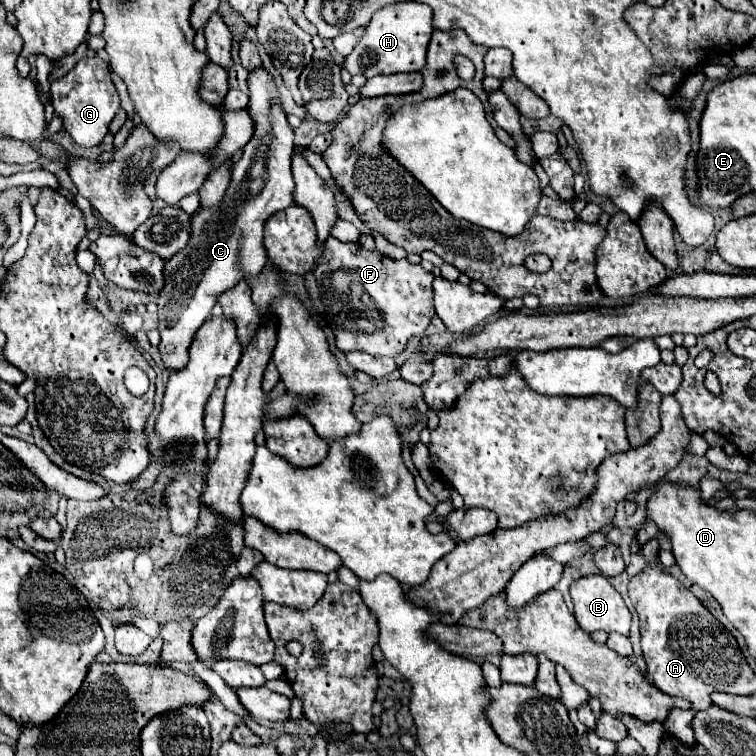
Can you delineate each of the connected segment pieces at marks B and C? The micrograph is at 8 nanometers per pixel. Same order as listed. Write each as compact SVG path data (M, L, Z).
M584 575L576 581L572 581L570 597L572 597L572 603L574 603L574 617L586 633L594 633L598 629L608 631L608 633L618 631L622 635L630 633L630 611L624 603L622 595L608 581L608 577L604 577L604 575Z
M264 69L252 71L248 83L250 83L250 109L252 109L252 117L256 117L256 133L254 133L252 141L244 147L242 159L238 159L238 163L234 163L232 181L226 189L224 199L220 201L220 205L198 209L192 215L190 239L188 239L186 249L178 251L174 257L170 257L164 263L164 289L158 295L158 311L160 311L158 331L162 335L158 349L162 355L162 363L168 371L180 371L186 367L188 347L192 345L192 339L194 339L198 327L210 317L212 307L218 301L218 295L232 289L242 279L256 277L262 273L264 265L268 263L266 249L262 243L264 221L272 213L294 203L292 201L294 181L292 181L292 171L290 171L292 151L294 151L294 131L290 129L290 125L286 121L286 113L284 113L284 107L280 101L280 93L274 85L274 79Z

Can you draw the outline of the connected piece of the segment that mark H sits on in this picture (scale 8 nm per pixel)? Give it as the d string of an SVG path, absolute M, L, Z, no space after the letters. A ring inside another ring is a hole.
M418 1L392 3L372 15L372 21L368 23L362 39L356 43L354 51L344 59L342 67L348 69L350 75L364 73L366 61L372 61L372 75L378 75L382 71L390 73L388 69L394 69L394 73L420 71L426 63L426 51L432 31L432 9L428 9L428 5Z

